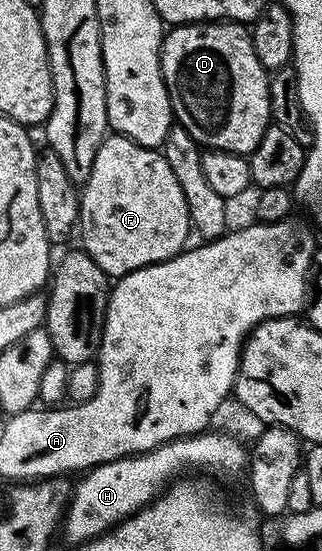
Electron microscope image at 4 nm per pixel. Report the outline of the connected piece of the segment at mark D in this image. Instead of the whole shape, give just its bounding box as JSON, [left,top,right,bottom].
[160,21,272,157]

